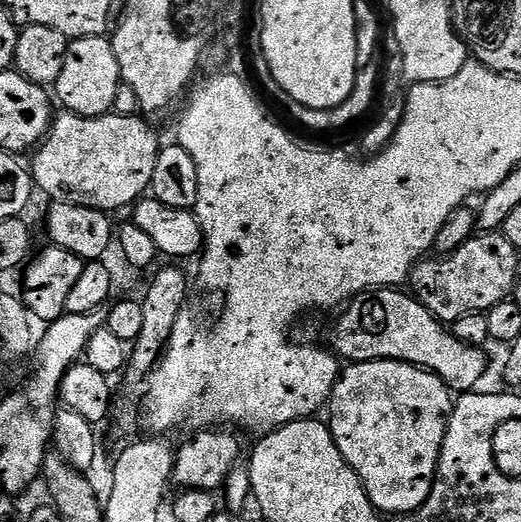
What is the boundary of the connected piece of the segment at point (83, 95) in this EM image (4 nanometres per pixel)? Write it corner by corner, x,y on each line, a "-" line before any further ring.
97,35
73,40
67,46
64,69
60,69
60,77
52,84
52,91
65,110
80,117
100,117
113,112
116,93
123,85
120,61
116,61
113,42

